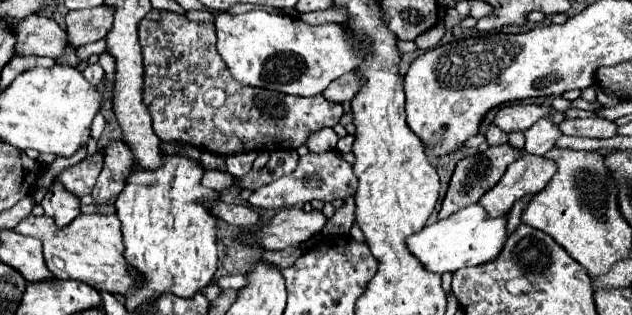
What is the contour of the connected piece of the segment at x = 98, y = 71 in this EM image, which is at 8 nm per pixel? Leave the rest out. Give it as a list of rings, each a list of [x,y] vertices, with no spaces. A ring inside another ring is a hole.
[[[95,63],[95,65],[87,65],[81,73],[83,73],[83,77],[85,77],[89,83],[93,83],[93,85],[99,85],[101,79],[103,79],[103,69],[101,69],[99,63]]]

